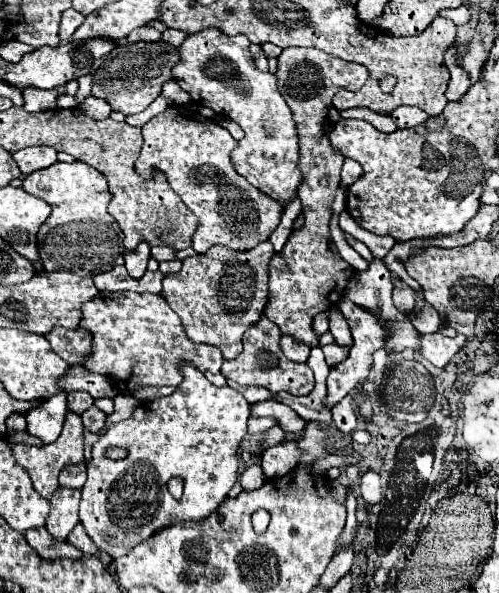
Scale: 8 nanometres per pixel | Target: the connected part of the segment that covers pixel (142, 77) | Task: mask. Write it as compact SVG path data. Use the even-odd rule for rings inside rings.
M139 41L139 43L117 45L105 57L103 65L95 71L95 79L93 79L95 97L89 97L81 105L81 109L87 115L91 115L93 119L105 119L105 117L109 117L111 111L125 111L127 115L133 115L133 113L141 113L143 109L147 109L161 95L173 99L176 105L185 105L187 108L192 108L192 111L200 113L200 104L193 101L175 80L171 80L173 79L171 69L173 69L175 61L179 61L179 51L175 45L169 45L165 41L159 41L159 43ZM97 97L101 97L101 99L97 99ZM103 99L107 99L109 103Z

